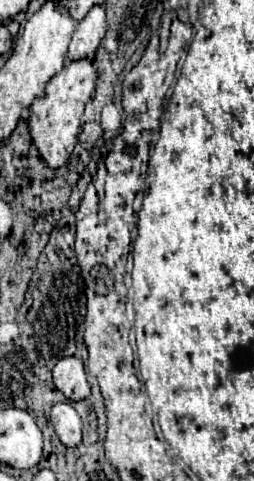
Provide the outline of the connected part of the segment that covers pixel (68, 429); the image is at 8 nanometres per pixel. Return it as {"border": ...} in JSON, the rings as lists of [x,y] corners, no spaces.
{"border":[[[56,403],[50,411],[50,423],[66,447],[76,447],[82,441],[82,421],[72,405]]]}

